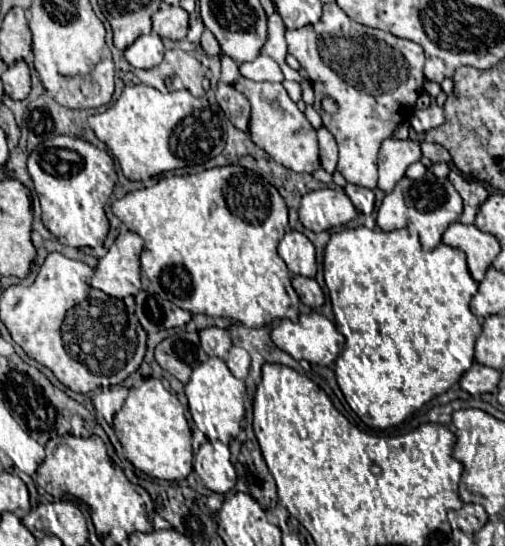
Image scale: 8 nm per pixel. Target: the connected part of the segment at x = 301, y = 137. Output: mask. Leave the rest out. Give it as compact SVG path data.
M239 76L233 82L233 86L251 102L251 118L249 118L249 130L247 130L251 140L259 148L263 148L271 158L275 158L275 162L287 166L289 170L313 174L321 166L319 150L317 150L317 136L315 136L315 128L309 124L305 114L295 104L301 100L299 84L291 82L291 80L283 80L283 84L251 82L251 80Z

